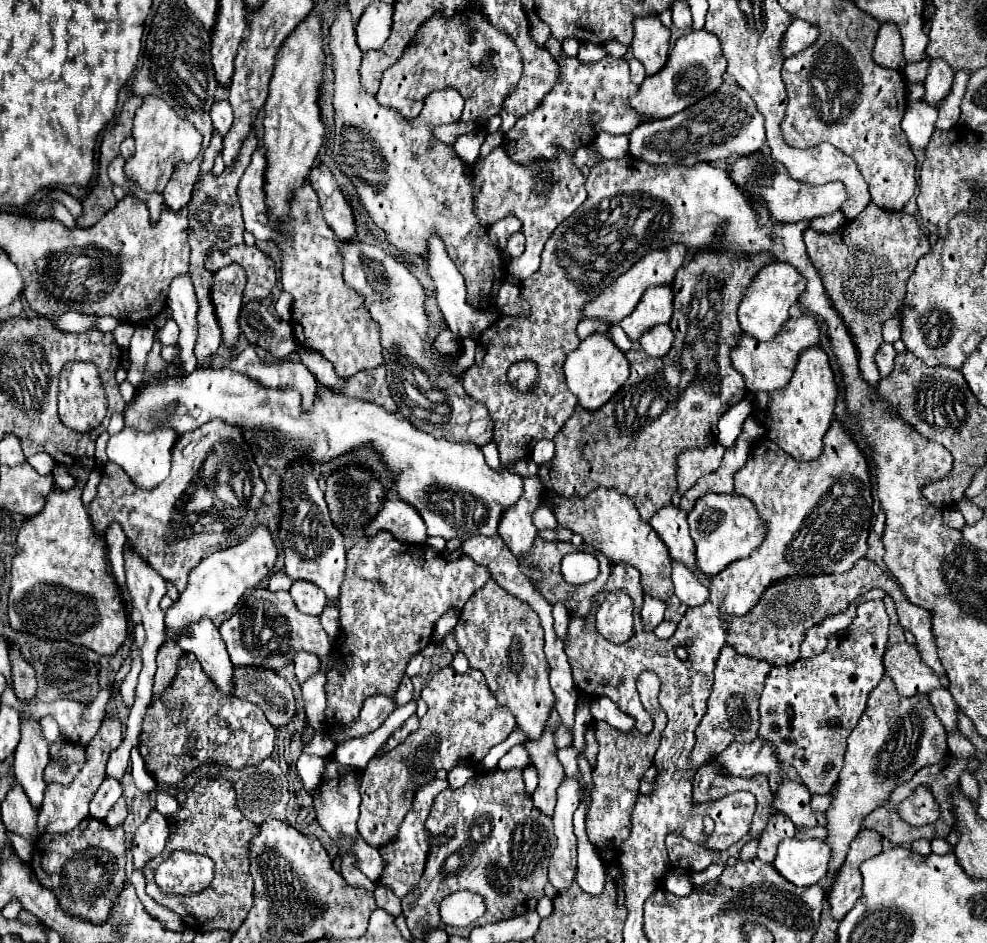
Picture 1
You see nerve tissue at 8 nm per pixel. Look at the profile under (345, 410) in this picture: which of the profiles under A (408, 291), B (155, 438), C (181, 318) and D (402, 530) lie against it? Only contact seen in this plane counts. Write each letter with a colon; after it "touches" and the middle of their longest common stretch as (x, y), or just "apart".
A: touches (435, 436)
B: touches (154, 429)
C: touches (187, 374)
D: touches (414, 508)

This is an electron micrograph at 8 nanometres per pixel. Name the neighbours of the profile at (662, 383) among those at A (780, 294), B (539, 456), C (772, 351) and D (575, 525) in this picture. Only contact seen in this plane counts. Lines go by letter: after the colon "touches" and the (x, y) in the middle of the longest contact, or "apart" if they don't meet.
A: touches (743, 294)
B: touches (554, 450)
C: touches (735, 368)
D: touches (597, 488)

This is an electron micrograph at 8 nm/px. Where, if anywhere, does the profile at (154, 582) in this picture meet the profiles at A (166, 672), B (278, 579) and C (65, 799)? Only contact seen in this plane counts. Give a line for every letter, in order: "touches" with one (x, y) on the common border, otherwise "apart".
A: touches (155, 666)
B: apart
C: touches (111, 755)

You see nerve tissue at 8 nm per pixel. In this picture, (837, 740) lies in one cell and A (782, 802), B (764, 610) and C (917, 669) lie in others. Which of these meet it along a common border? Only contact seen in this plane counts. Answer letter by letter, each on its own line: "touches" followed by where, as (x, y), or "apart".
A: touches (807, 788)
B: touches (786, 663)
C: touches (882, 659)

